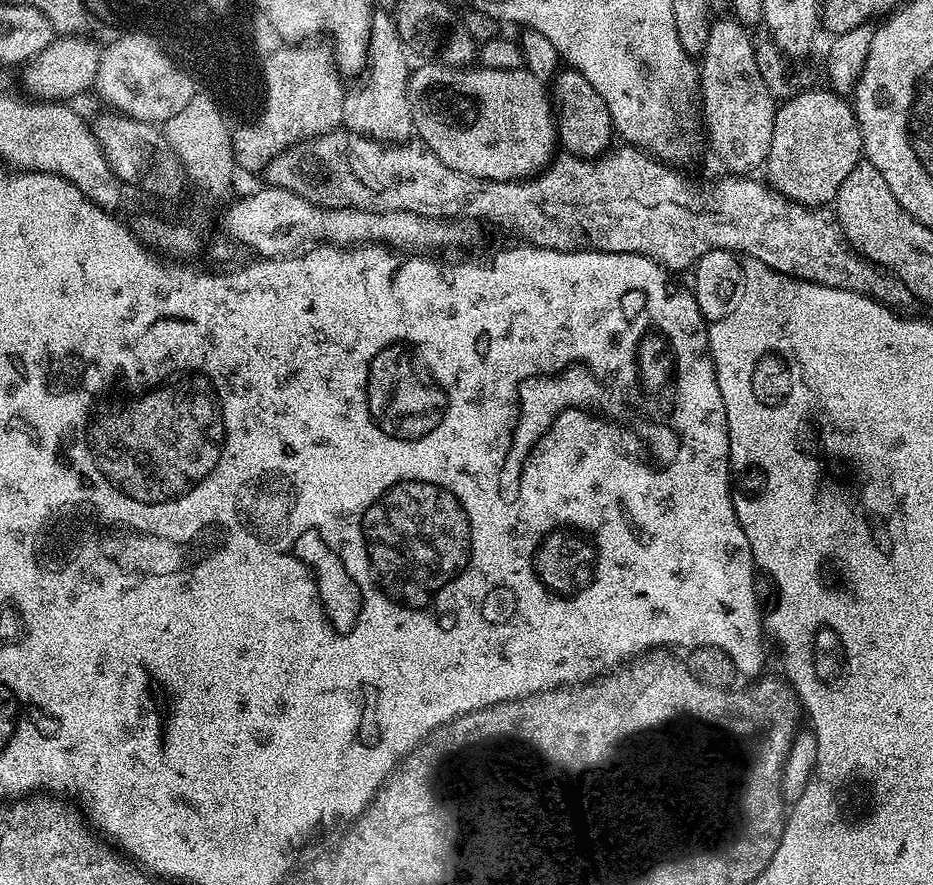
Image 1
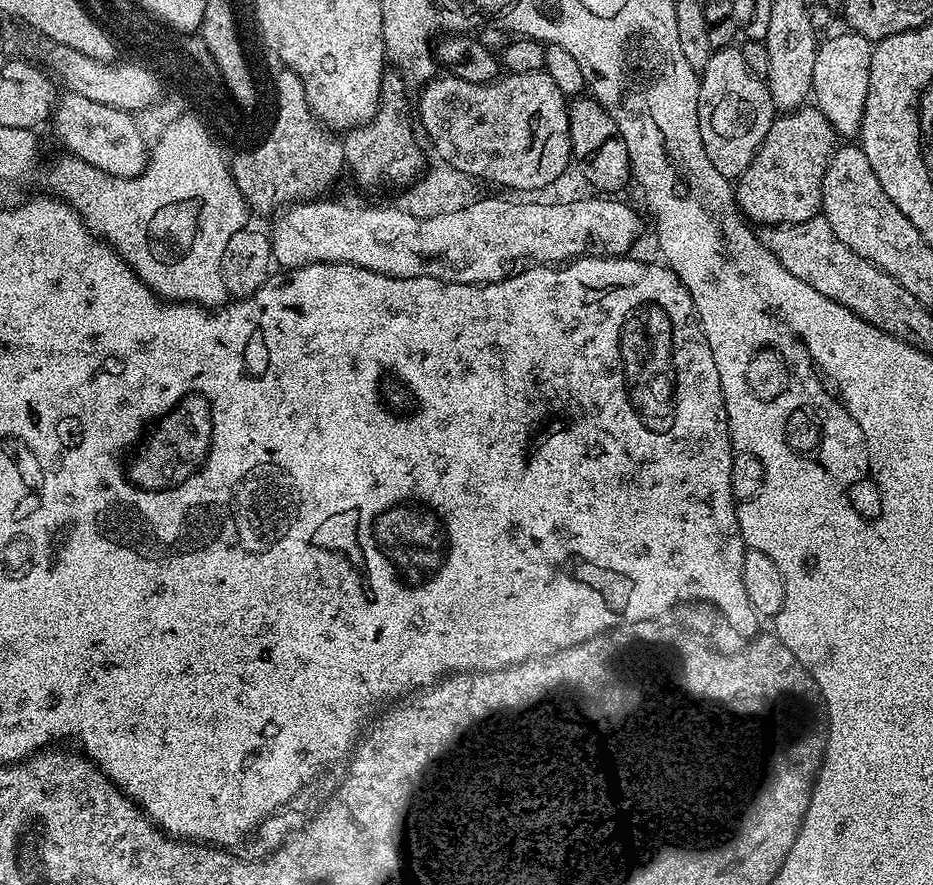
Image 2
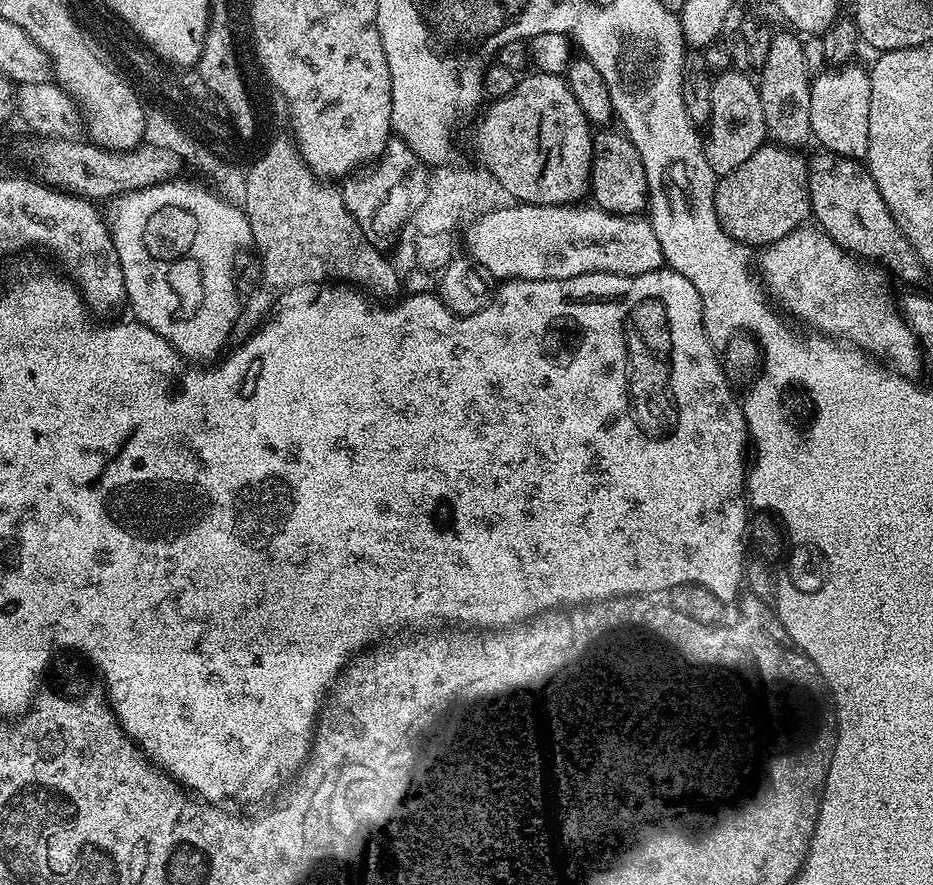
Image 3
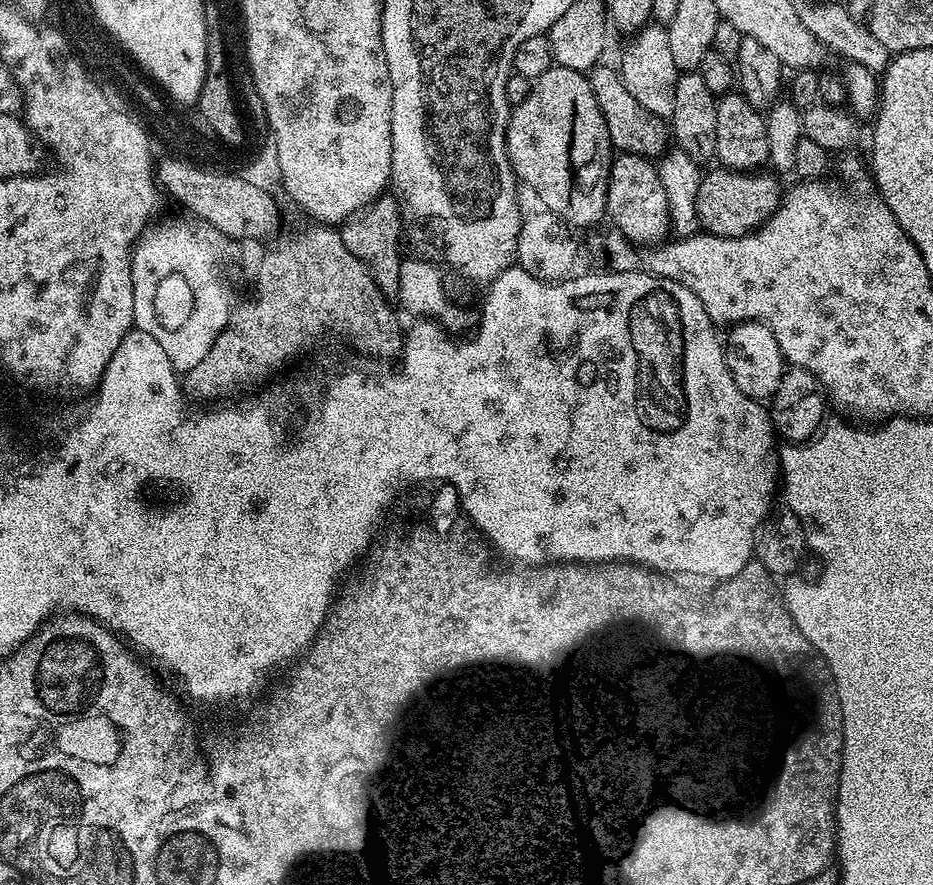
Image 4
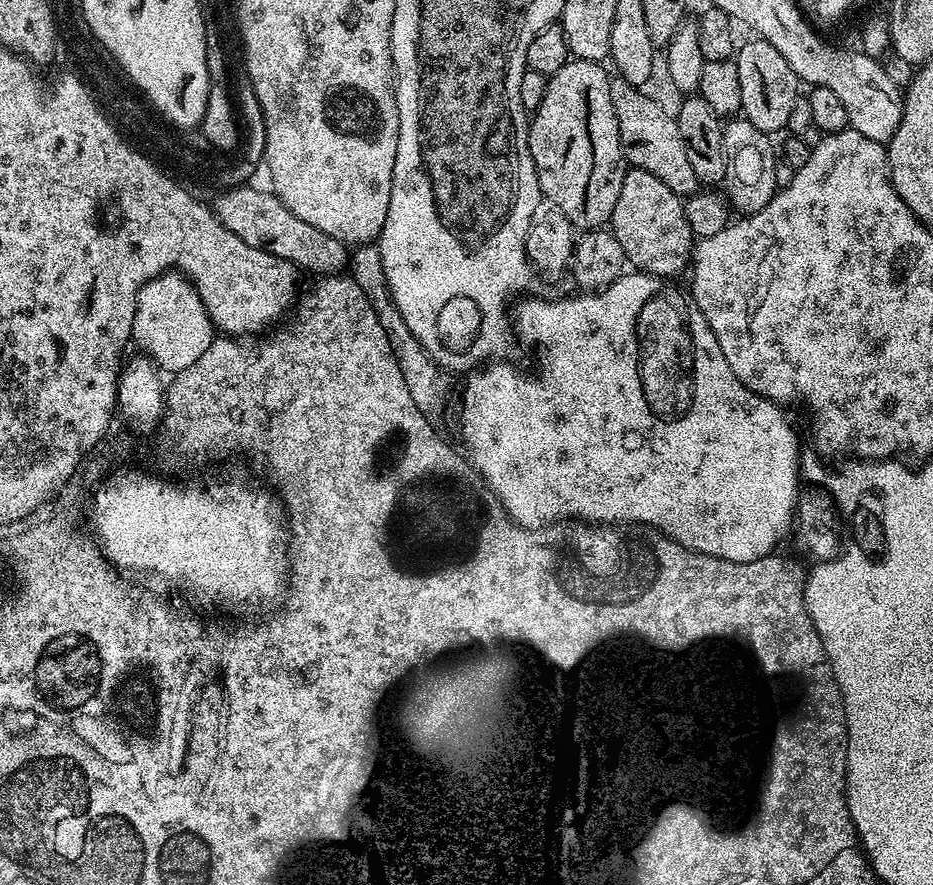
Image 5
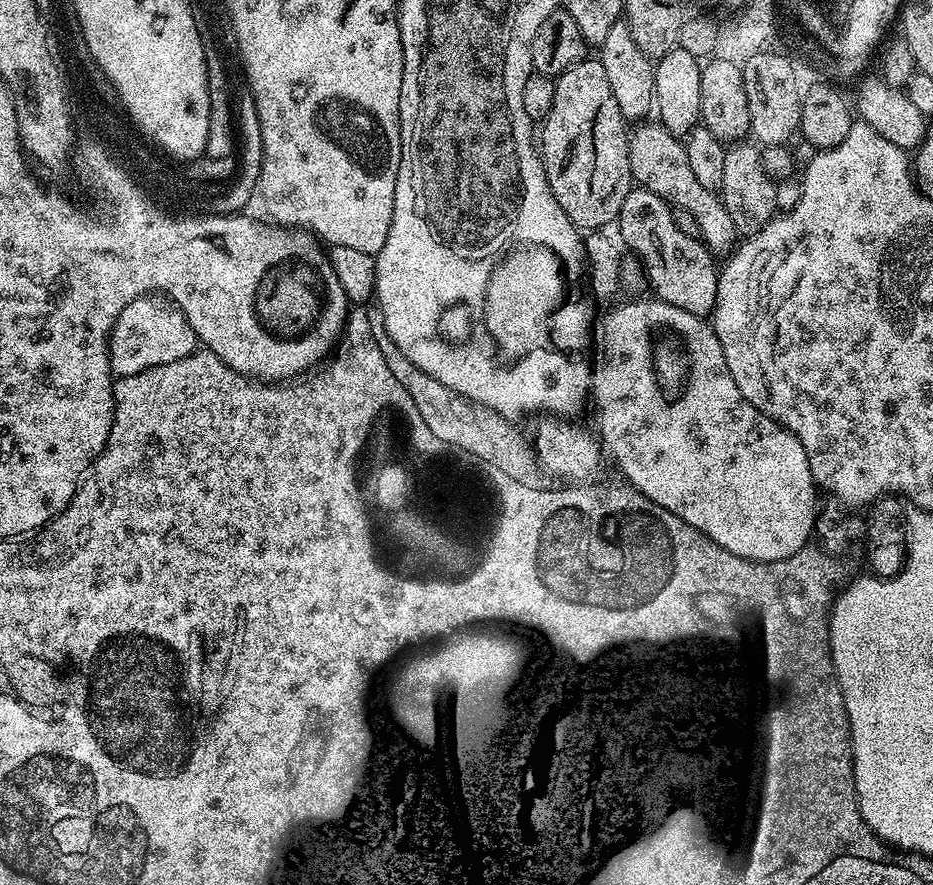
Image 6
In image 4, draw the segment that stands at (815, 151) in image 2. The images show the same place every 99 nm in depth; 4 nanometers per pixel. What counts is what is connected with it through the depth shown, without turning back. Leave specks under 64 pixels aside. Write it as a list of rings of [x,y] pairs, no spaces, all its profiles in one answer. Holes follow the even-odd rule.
[[[723,166],[715,168],[701,177],[698,190],[696,216],[701,229],[708,224],[752,224],[759,228],[776,211],[782,199],[782,190],[770,175]]]

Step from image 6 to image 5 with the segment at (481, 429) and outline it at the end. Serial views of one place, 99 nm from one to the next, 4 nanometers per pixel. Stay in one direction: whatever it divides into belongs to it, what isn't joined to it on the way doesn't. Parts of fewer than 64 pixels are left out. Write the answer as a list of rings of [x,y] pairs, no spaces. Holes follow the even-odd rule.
[[[361,245],[357,247],[350,256],[350,272],[354,280],[358,282],[362,292],[366,294],[367,300],[374,306],[374,312],[378,316],[382,328],[386,331],[387,340],[390,342],[392,353],[398,362],[402,378],[406,381],[406,388],[410,392],[410,398],[418,406],[421,413],[427,416],[434,416],[444,406],[448,392],[448,382],[442,376],[440,366],[425,352],[424,348],[411,334],[410,328],[398,312],[396,303],[388,290],[388,280],[382,270],[381,254],[379,247],[375,245]]]

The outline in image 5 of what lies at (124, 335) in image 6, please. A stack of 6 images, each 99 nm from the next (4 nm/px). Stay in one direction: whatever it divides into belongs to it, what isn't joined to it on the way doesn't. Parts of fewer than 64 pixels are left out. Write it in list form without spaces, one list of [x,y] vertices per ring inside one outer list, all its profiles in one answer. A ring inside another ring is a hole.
[[[169,270],[162,276],[155,276],[148,281],[139,292],[136,293],[134,311],[130,316],[130,340],[133,345],[137,344],[139,351],[147,356],[157,369],[168,374],[175,374],[186,370],[186,366],[194,366],[206,350],[210,350],[210,342],[214,339],[214,325],[208,316],[208,311],[204,309],[202,298],[198,298],[196,287],[191,280],[185,278],[175,270]]]

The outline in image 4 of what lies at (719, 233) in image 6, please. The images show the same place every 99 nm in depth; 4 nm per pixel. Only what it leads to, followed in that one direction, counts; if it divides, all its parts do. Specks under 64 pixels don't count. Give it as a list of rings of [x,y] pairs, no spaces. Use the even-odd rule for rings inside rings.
[[[596,65],[589,72],[588,77],[595,97],[598,98],[599,108],[603,112],[603,117],[606,118],[613,147],[621,153],[630,152],[649,158],[663,155],[667,149],[666,142],[668,143],[668,130],[665,123],[641,106],[625,87],[623,76],[613,65],[612,67],[606,65]]]

